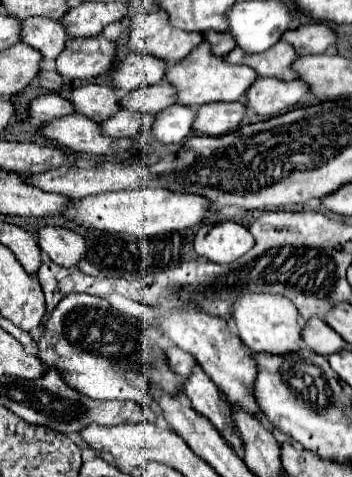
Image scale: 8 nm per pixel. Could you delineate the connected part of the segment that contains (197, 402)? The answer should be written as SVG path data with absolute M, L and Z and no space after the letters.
M196 364L192 368L192 374L182 384L182 394L190 400L192 408L206 416L214 428L220 432L220 436L240 454L242 440L232 424L232 412L224 398L224 394L218 390L218 386L202 372L202 368Z

